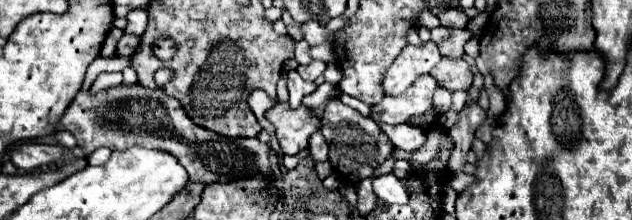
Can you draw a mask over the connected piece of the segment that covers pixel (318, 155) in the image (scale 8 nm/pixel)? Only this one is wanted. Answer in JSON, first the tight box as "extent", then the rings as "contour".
{"extent":[310,136,328,162],"contour":[[[316,136],[310,140],[310,154],[316,162],[326,162],[328,160],[328,146],[314,146],[316,144]]]}

